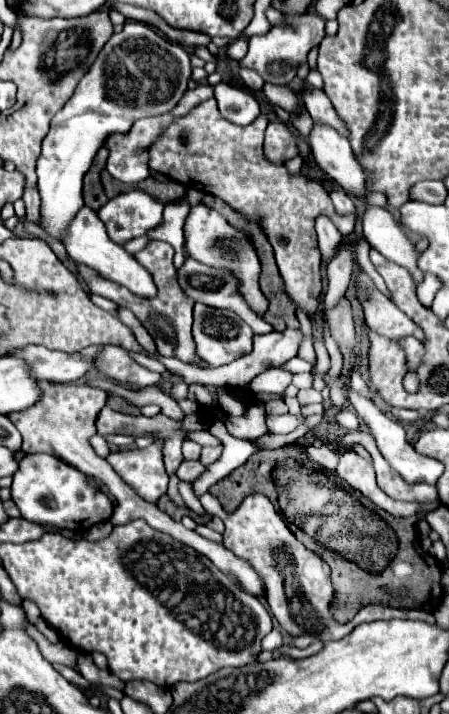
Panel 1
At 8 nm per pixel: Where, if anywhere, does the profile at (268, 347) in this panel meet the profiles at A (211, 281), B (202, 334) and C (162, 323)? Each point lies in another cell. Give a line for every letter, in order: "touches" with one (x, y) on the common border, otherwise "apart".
A: touches (262, 333)
B: touches (237, 358)
C: touches (175, 357)

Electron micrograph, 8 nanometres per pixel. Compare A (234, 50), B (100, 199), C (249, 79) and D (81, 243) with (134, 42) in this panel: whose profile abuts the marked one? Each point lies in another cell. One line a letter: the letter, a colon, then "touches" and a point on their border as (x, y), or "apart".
A: apart
B: touches (85, 174)
C: apart
D: touches (69, 222)

